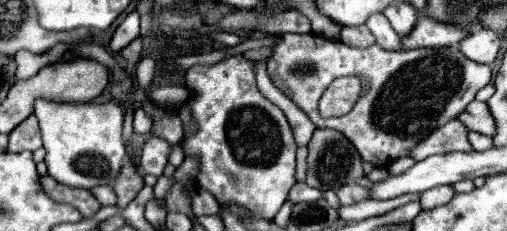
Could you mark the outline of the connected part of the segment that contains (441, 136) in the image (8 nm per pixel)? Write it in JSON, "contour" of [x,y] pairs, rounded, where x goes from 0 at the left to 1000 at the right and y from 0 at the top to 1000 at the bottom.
{"contour":[[[892,515],[868,558],[852,567],[840,610],[828,610],[828,628],[821,628],[805,662],[817,697],[828,697],[860,662],[892,662],[892,654],[931,654],[931,628],[923,619],[923,558],[903,515]]]}

